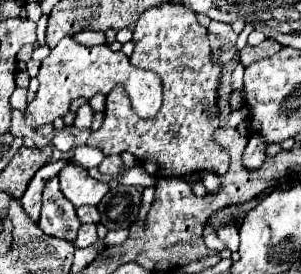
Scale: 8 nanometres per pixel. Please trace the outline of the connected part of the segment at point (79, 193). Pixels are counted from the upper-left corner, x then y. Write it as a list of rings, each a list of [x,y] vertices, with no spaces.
[[[67,163],[61,173],[59,173],[59,181],[61,181],[61,191],[63,195],[75,205],[99,205],[99,201],[105,197],[109,185],[101,183],[93,177],[89,177],[87,169]]]

